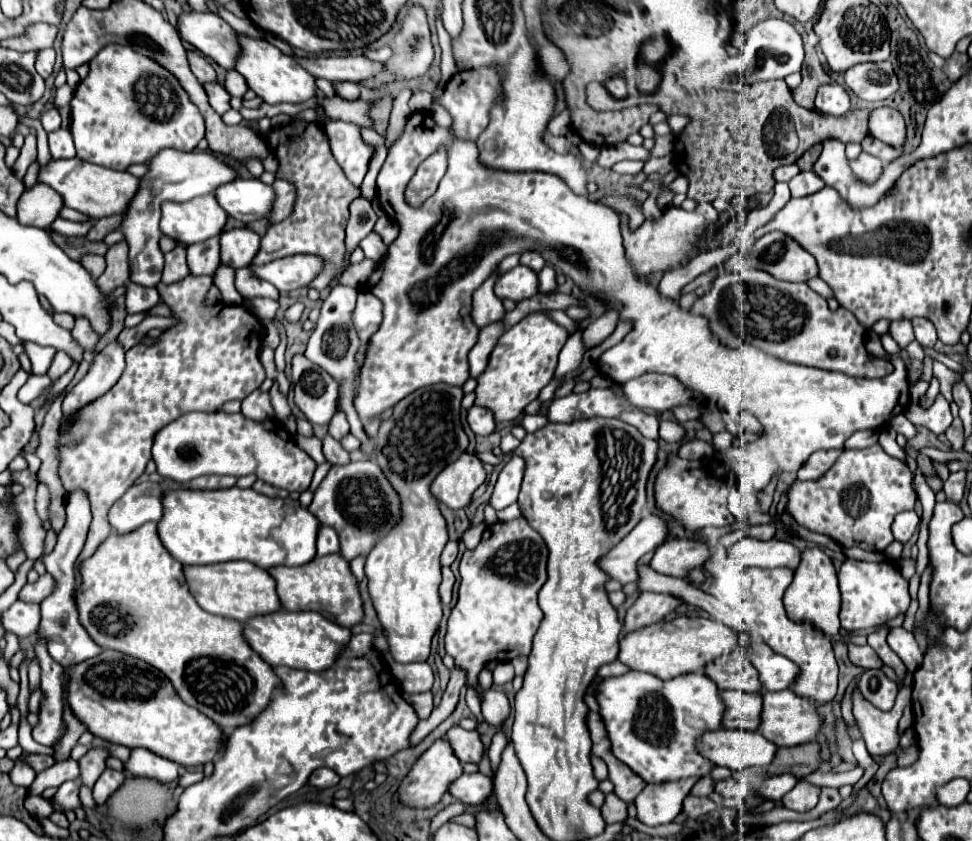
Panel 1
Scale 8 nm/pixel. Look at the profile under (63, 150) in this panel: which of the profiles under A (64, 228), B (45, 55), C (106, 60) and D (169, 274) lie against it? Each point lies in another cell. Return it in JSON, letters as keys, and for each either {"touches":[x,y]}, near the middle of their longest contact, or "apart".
{"A":"apart","B":"apart","C":{"touches":[73,141]},"D":"apart"}

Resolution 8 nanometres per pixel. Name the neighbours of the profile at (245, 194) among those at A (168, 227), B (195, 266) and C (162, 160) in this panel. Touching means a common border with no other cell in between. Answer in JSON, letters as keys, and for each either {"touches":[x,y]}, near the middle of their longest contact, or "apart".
{"A":{"touches":[220,205]},"B":"apart","C":{"touches":[225,184]}}

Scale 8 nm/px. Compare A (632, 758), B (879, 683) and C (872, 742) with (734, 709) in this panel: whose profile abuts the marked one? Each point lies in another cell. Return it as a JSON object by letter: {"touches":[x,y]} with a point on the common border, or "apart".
{"A":{"touches":[725,707]},"B":"apart","C":"apart"}

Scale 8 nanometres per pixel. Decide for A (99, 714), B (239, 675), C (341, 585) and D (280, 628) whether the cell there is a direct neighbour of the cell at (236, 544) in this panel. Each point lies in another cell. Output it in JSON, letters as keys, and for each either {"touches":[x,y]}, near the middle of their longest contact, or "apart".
{"A":"apart","B":{"touches":[166,548]},"C":{"touches":[292,567]},"D":"apart"}

